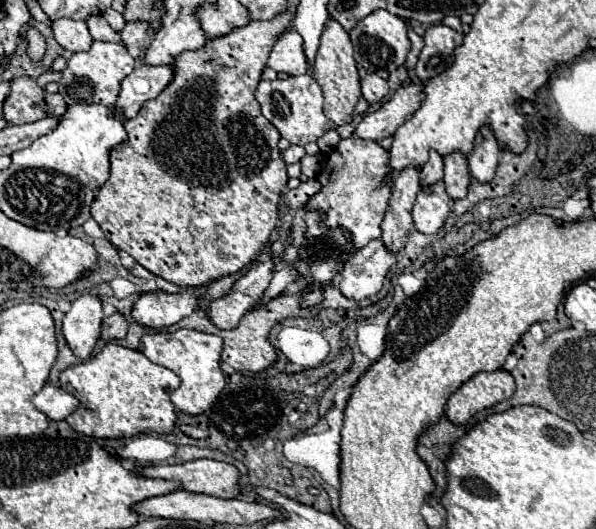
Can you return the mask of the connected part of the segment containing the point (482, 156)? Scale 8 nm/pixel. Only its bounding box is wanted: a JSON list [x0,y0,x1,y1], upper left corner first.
[467,127,501,183]

